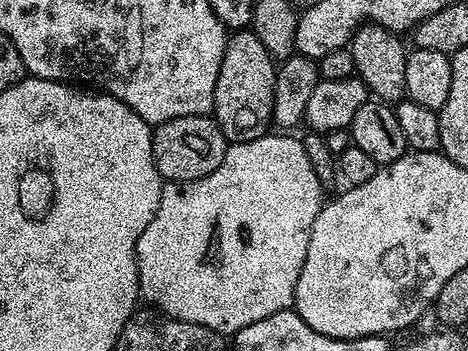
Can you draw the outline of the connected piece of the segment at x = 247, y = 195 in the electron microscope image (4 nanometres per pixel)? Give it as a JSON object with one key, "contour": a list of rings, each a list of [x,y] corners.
{"contour":[[[271,131],[266,137],[228,144],[225,159],[221,159],[221,167],[217,167],[217,171],[201,179],[169,181],[164,184],[157,215],[149,219],[149,227],[141,231],[141,239],[137,239],[135,244],[135,262],[139,268],[139,291],[144,302],[152,301],[156,305],[152,306],[160,314],[174,320],[204,325],[214,333],[224,335],[234,335],[237,331],[241,331],[241,327],[249,327],[249,323],[257,323],[257,319],[265,319],[277,311],[294,306],[297,275],[301,275],[301,267],[305,263],[313,219],[317,219],[319,208],[325,203],[325,196],[323,197],[325,185],[314,171],[302,140],[298,136],[296,138],[291,136],[295,135],[280,135],[278,132]]]}

